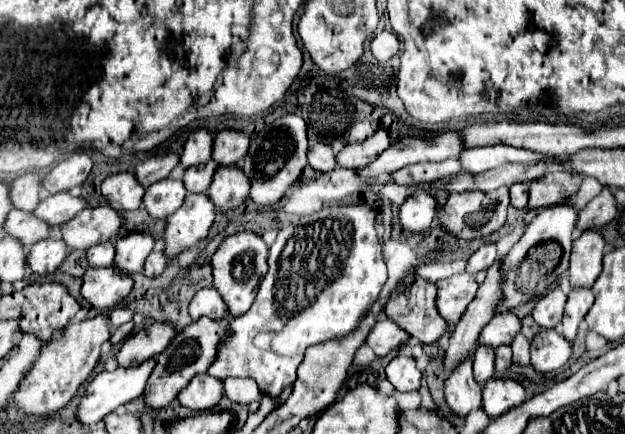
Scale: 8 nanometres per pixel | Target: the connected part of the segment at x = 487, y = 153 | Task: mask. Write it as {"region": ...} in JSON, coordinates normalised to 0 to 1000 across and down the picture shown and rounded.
{"region":[[[794,332],[794,336],[781,336],[781,341],[749,341],[736,355],[736,378],[742,387],[746,401],[768,401],[774,392],[787,392],[797,387],[810,373],[861,373],[874,359],[848,350],[848,346],[835,346],[835,341],[822,341],[822,336],[806,336],[806,332]]]}

